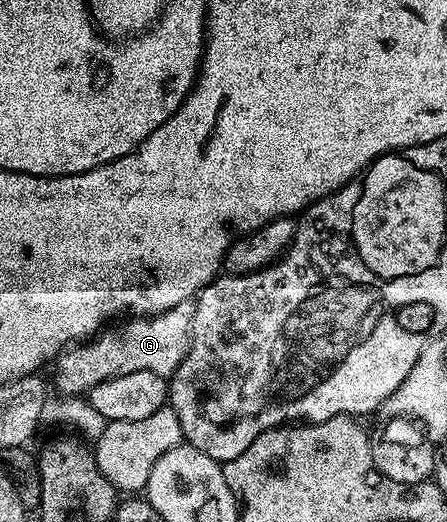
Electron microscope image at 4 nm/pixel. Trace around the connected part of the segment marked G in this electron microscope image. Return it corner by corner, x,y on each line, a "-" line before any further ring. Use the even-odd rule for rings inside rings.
188,301
159,315
131,317
108,325
98,335
60,351
53,363
56,392
63,397
83,397
101,381
125,377
125,373
144,371
169,377
189,353
194,316
195,304

